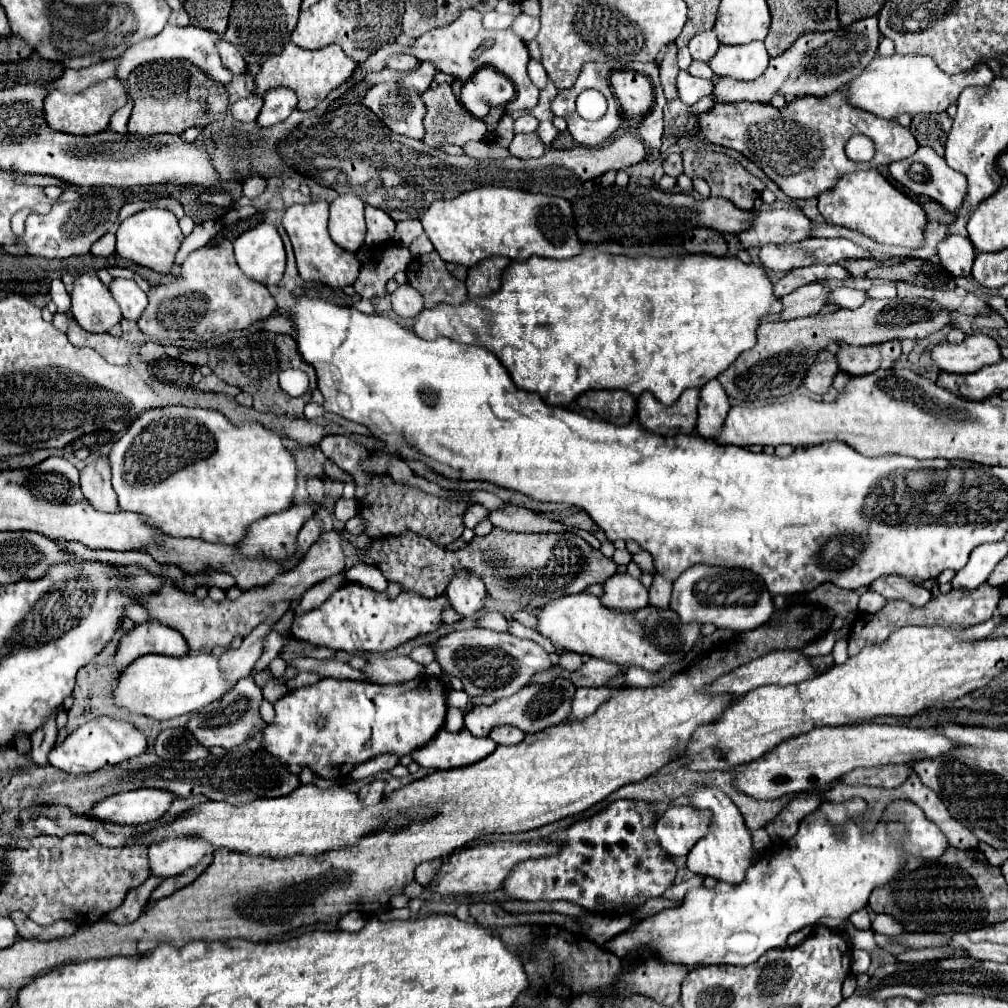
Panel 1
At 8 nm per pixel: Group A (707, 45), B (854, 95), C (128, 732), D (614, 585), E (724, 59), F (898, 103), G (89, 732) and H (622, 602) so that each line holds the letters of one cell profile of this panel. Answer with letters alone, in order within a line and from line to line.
A
B F
C G
D H
E

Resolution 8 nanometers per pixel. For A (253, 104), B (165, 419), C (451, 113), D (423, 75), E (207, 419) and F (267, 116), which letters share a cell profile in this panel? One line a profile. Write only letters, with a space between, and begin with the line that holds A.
A
B E
C
D
F

